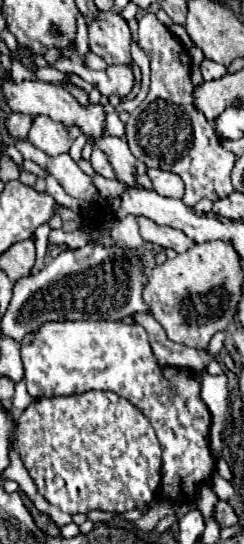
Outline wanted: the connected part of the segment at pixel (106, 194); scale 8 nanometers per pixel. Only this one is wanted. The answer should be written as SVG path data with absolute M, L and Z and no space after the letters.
M79 160L77 166L93 180L95 188L101 192L101 196L103 196L105 200L111 200L111 198L119 196L119 194L125 190L125 186L123 186L121 182L117 182L117 180L107 180L107 178L103 178L103 176L99 176L99 174L91 168L91 162L89 162L89 160Z

